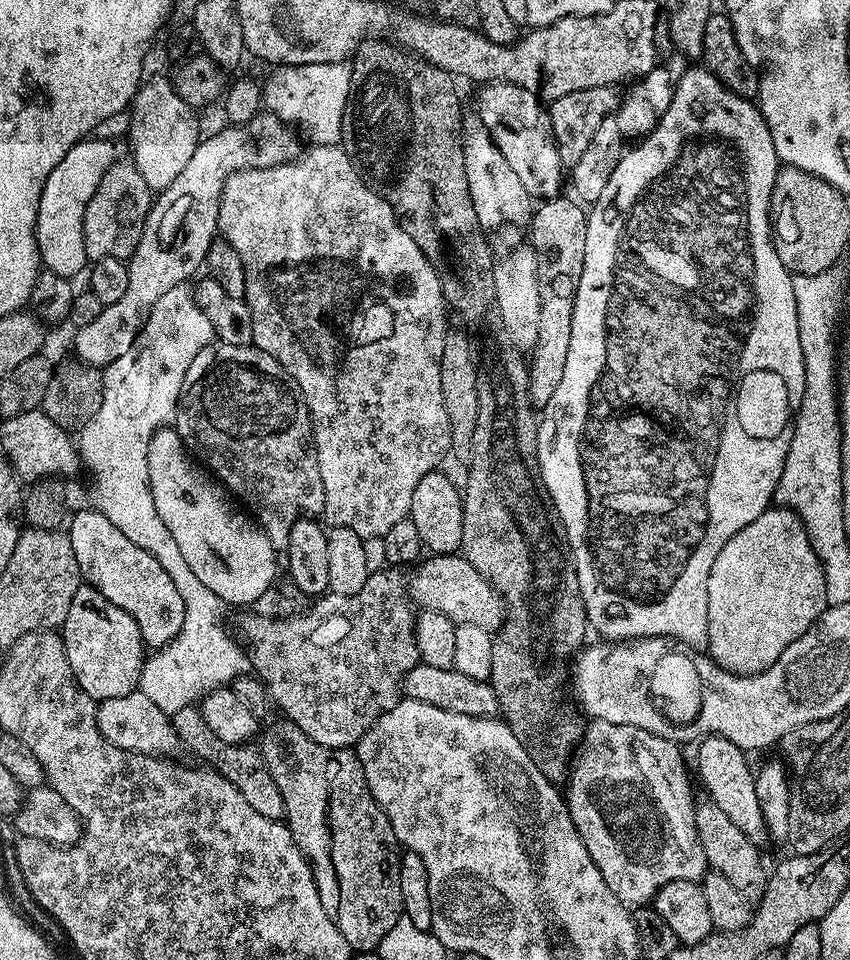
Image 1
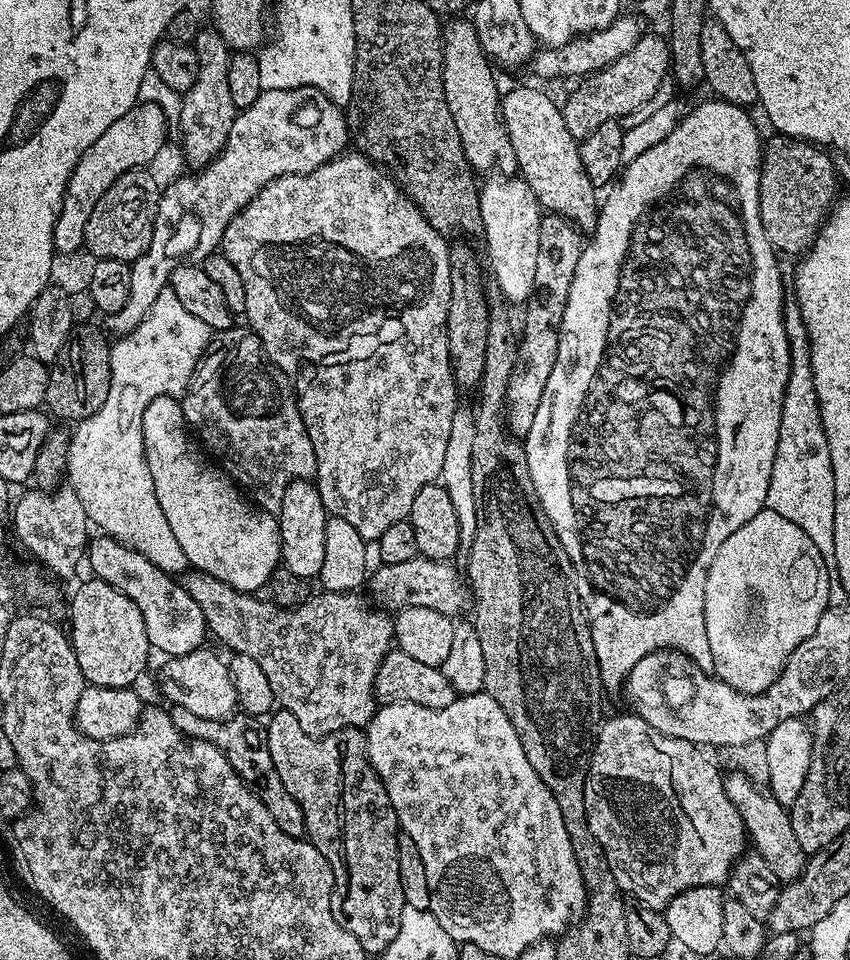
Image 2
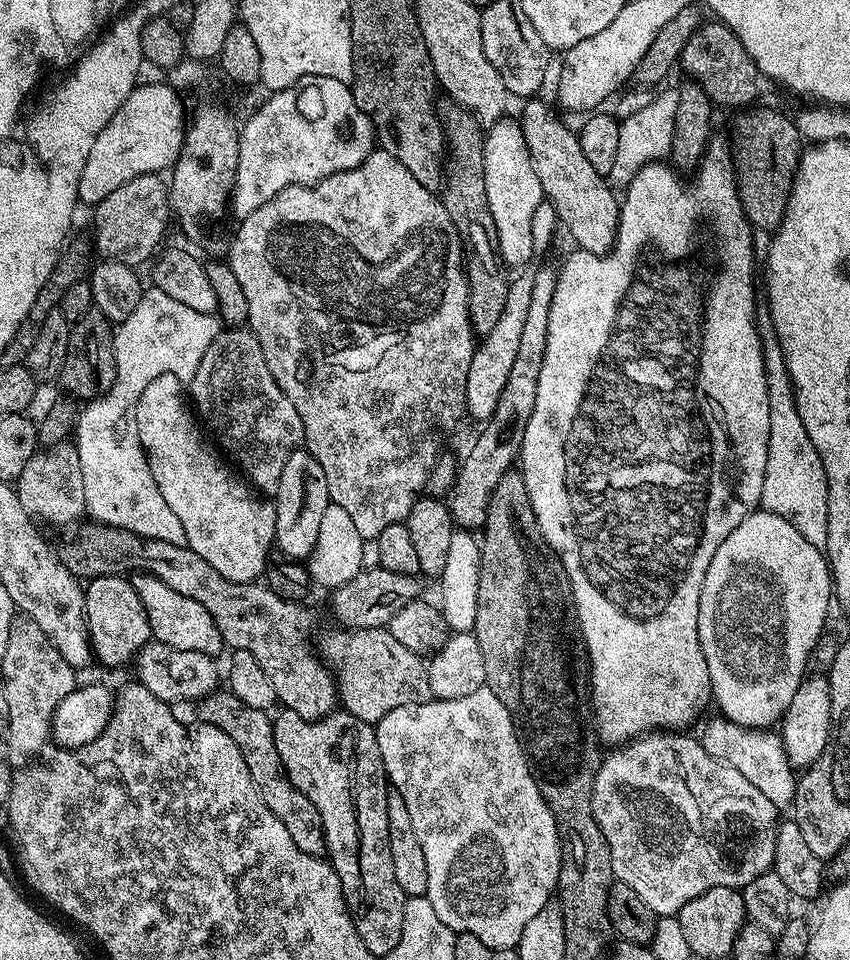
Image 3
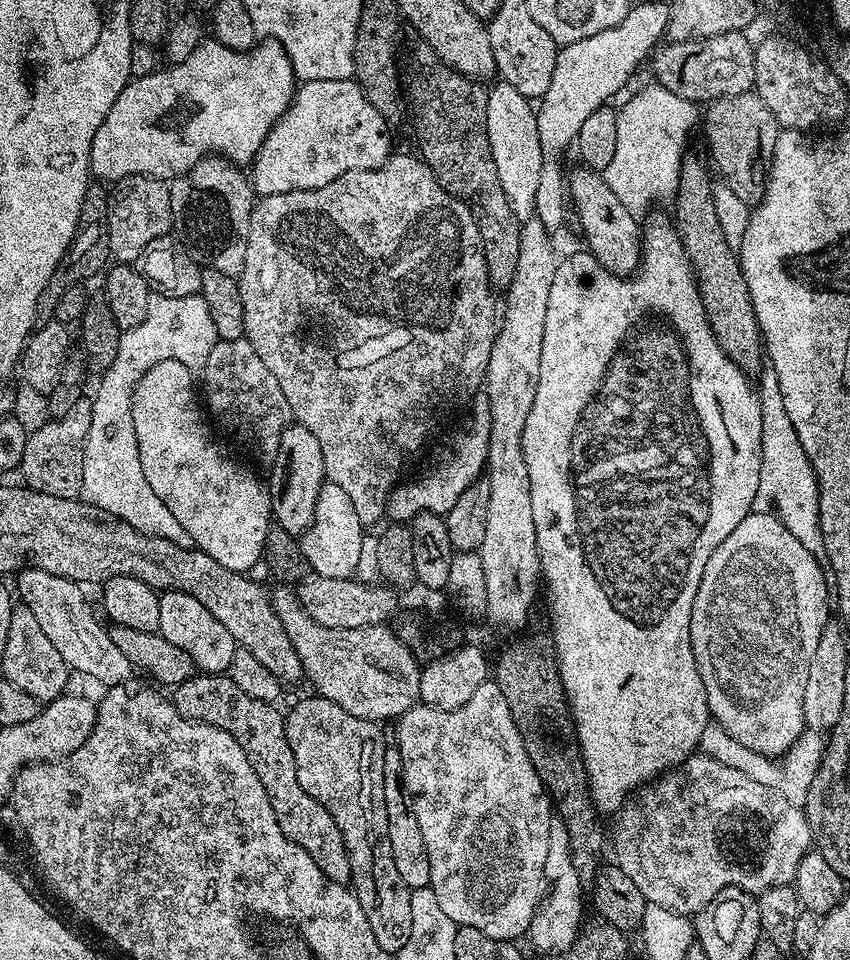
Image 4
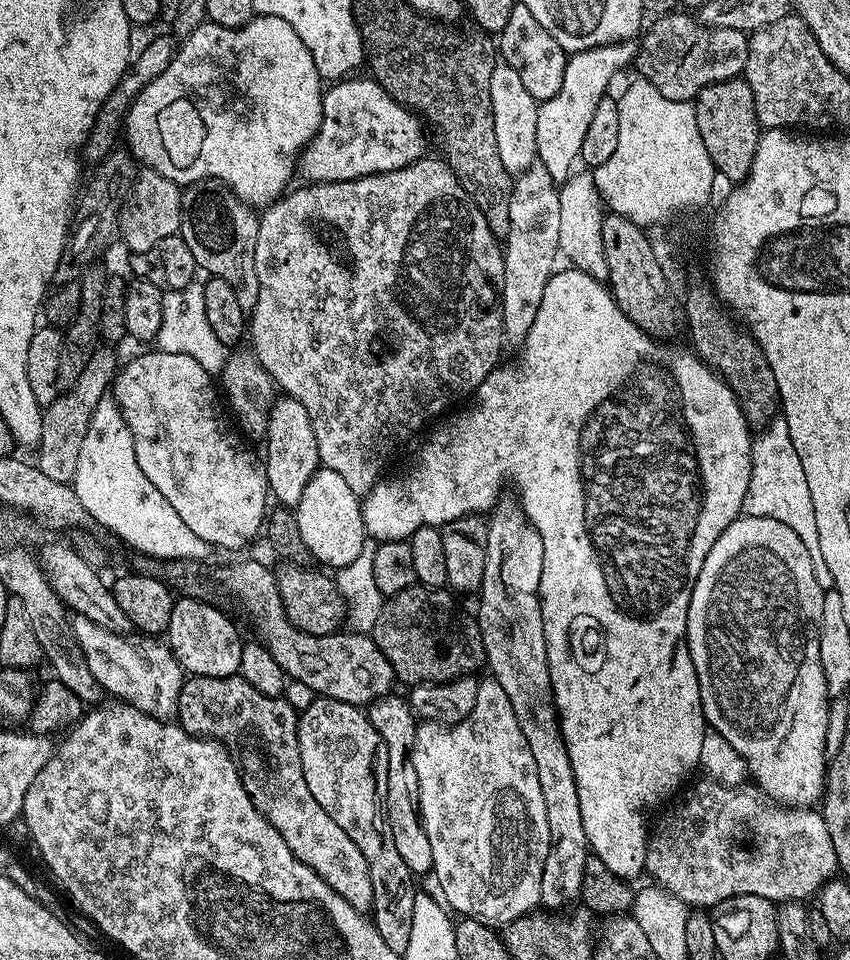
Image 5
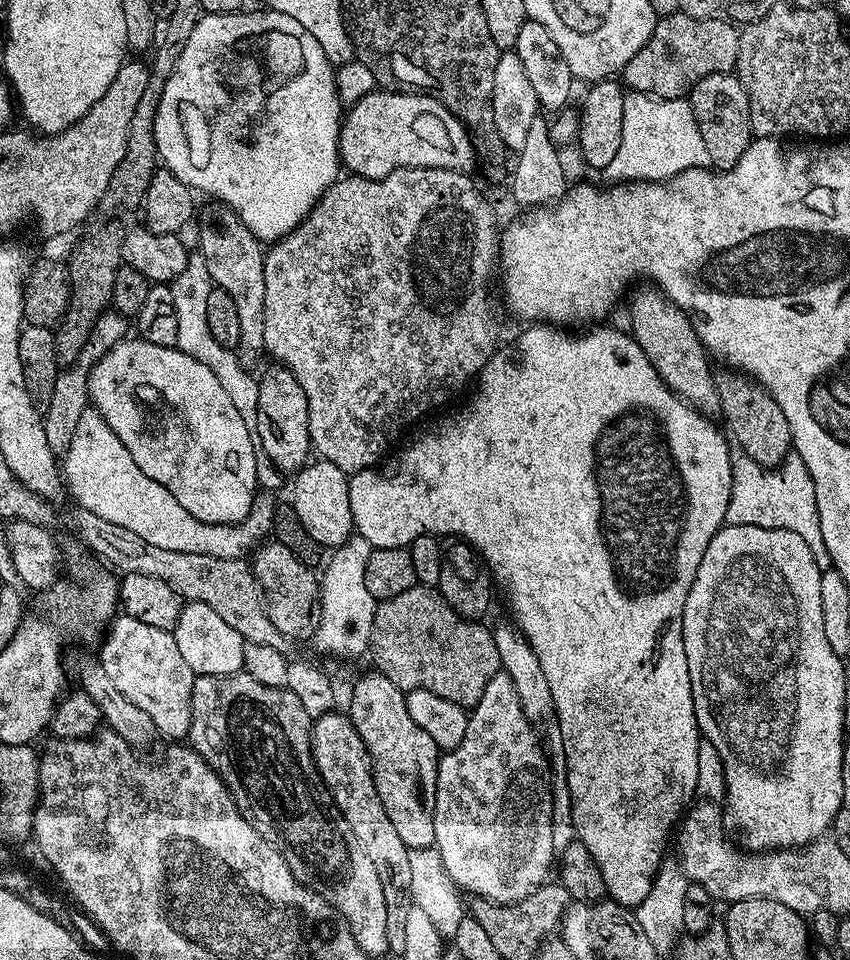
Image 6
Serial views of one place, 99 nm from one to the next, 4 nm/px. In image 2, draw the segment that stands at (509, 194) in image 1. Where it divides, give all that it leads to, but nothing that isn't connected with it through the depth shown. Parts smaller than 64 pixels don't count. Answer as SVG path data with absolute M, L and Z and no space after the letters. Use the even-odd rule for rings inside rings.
M452 18L443 25L444 61L442 62L442 90L446 90L446 106L450 106L450 115L454 118L454 126L458 126L458 138L462 138L462 150L466 154L466 162L473 173L488 172L495 164L506 161L512 155L510 138L506 134L503 120L500 119L500 102L502 88L496 85L493 65L485 56L478 42L478 34L474 30L471 19Z

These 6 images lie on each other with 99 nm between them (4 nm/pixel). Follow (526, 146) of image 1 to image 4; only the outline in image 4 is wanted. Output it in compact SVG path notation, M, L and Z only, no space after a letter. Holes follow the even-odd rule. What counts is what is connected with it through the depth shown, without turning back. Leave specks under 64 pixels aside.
M576 166L573 172L569 171L566 187L574 216L576 212L576 220L588 243L587 251L615 276L631 277L642 263L642 228L639 223L636 225L637 213L626 210L626 206L618 202L614 190L606 186L603 175L591 168Z

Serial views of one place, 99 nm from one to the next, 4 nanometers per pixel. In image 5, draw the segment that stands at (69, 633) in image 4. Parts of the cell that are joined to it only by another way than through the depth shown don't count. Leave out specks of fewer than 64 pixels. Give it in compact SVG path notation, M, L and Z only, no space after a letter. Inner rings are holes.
M82 616L71 617L72 635L85 655L90 673L109 697L119 698L146 714L166 720L176 716L186 673L167 643L147 634L120 635Z

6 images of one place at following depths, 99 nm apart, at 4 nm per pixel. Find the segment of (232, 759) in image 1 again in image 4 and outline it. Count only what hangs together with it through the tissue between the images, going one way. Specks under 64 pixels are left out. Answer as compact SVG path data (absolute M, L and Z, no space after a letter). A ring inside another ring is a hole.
M193 674L171 689L170 699L182 718L216 724L235 738L238 746L246 750L246 758L250 758L250 766L254 766L254 774L258 774L262 790L266 790L266 798L270 798L270 806L278 818L278 826L282 826L282 834L286 834L290 842L302 846L302 850L318 862L326 878L347 885L351 881L352 871L342 830L338 830L338 822L334 822L326 806L310 798L298 782L294 754L290 750L290 742L286 742L285 713L279 712L276 704L250 698L250 694L238 690L228 674Z

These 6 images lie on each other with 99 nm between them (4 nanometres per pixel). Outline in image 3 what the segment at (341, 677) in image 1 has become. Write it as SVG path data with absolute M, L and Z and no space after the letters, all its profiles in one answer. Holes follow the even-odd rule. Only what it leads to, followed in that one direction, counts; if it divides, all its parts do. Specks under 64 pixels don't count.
M88 522L80 532L80 540L61 547L58 555L77 578L149 572L166 582L170 590L178 590L178 594L186 594L186 598L194 598L194 602L206 606L206 614L214 618L214 626L218 626L218 634L222 634L229 649L254 654L258 666L262 666L266 678L274 685L277 701L287 711L303 720L321 720L337 711L336 677L314 647L312 616L303 603L284 600L260 582L230 582L206 558L198 558L190 547L145 540L108 524Z

